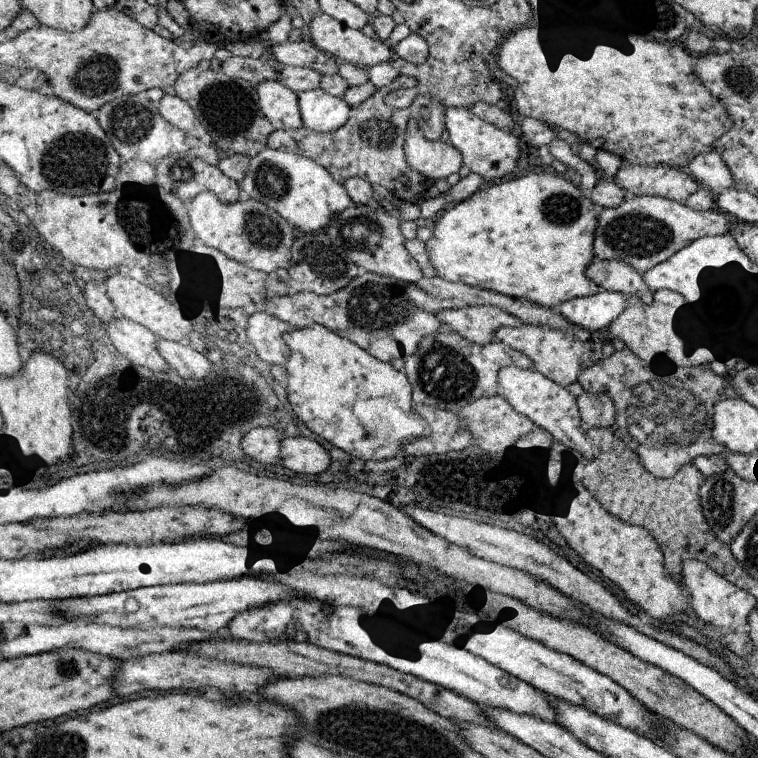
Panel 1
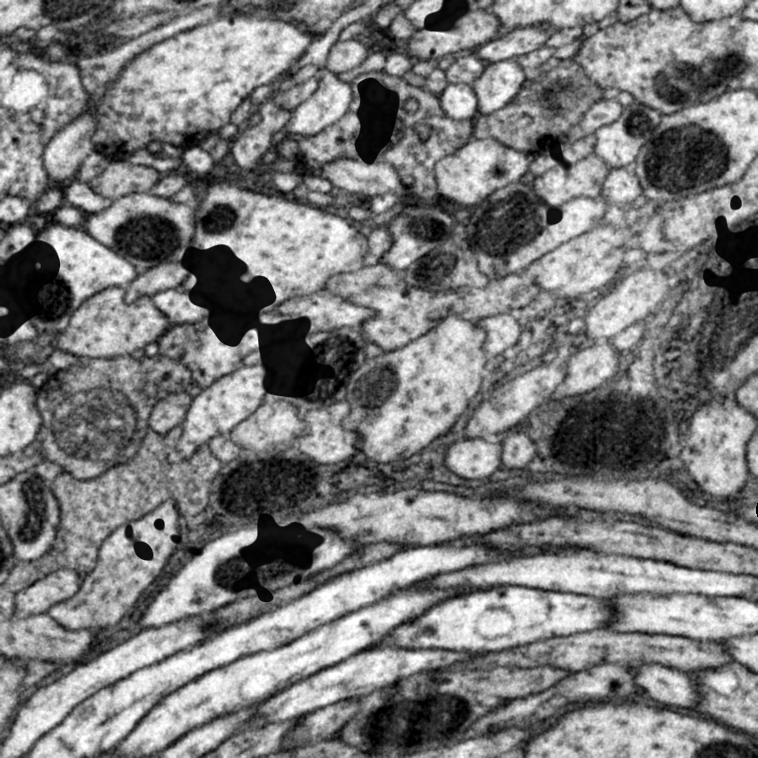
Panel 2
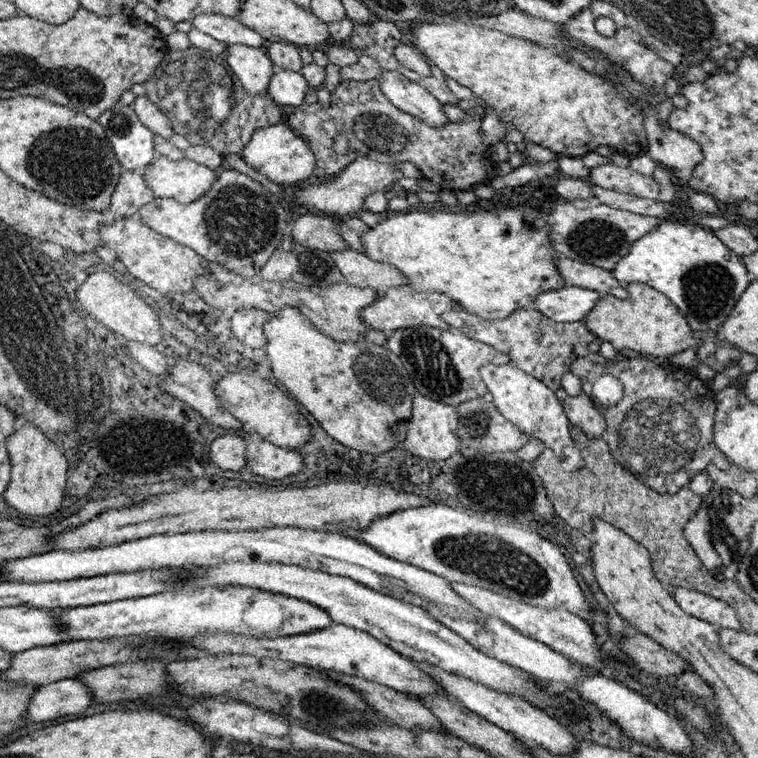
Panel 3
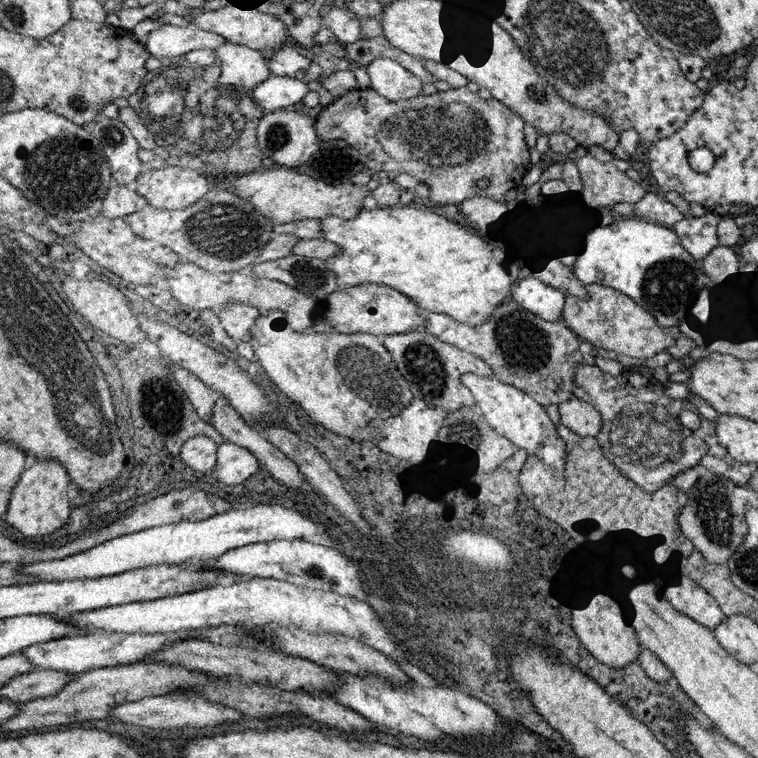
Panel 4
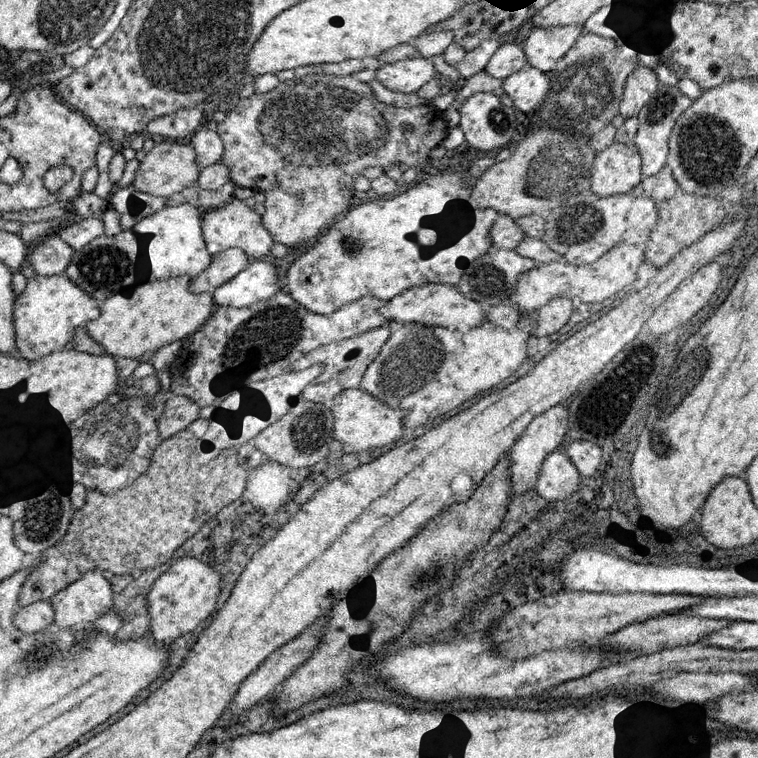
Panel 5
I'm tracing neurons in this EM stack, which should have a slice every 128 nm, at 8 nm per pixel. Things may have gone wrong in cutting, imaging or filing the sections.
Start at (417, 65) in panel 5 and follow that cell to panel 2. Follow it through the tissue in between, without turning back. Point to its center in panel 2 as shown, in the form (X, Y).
(331, 99)

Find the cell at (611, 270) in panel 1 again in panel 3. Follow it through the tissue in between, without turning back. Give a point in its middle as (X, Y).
(576, 274)

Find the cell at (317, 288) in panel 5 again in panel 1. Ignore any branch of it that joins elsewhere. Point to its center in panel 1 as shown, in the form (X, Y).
(532, 238)

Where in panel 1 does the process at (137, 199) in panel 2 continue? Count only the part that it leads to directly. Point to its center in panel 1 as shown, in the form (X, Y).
(645, 231)

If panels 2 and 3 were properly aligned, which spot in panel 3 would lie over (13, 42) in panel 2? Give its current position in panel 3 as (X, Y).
(739, 57)

